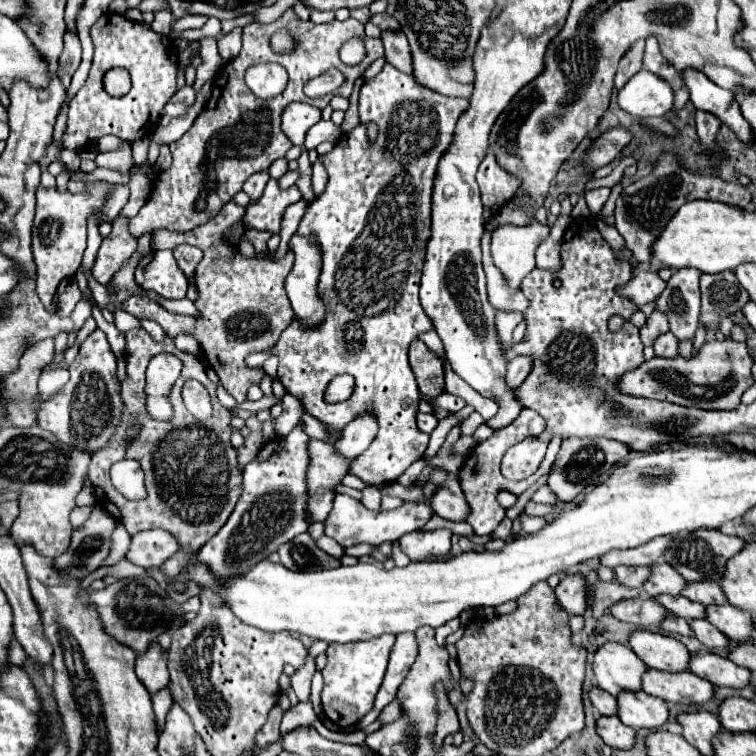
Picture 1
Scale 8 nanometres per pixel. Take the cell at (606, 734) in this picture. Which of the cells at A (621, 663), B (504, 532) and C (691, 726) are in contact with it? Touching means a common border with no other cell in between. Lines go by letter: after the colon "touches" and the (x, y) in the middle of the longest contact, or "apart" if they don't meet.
A: apart
B: apart
C: apart

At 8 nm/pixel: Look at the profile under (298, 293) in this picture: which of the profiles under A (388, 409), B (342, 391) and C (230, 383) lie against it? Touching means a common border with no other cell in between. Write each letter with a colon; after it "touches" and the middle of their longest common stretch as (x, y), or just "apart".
A: touches (317, 284)
B: apart
C: touches (284, 283)

